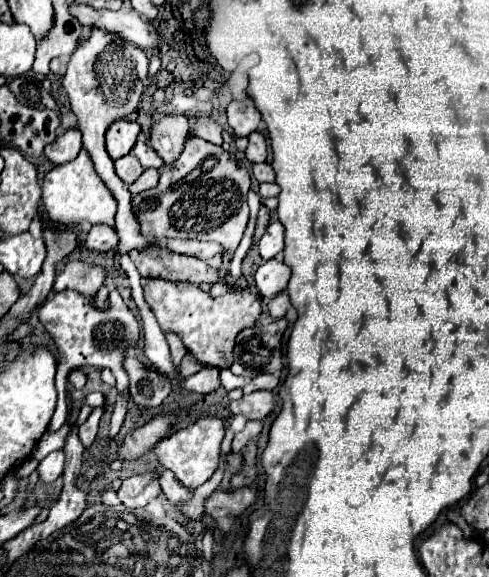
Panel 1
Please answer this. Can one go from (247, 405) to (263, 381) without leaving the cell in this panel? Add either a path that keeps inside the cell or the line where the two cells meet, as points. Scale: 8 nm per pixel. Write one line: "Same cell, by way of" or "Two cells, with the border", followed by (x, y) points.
Two cells, with the border (244, 394), (254, 393), (260, 390), (272, 391)

